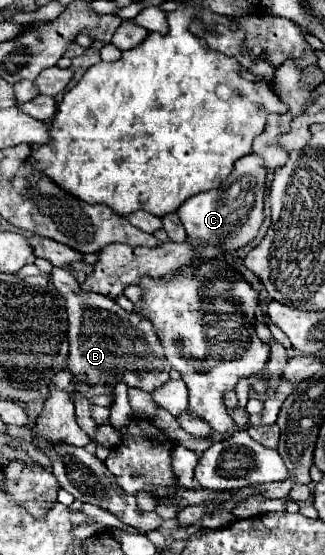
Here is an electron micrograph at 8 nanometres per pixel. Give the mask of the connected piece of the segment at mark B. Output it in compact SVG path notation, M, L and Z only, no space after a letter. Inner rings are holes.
M53 268L51 280L65 298L67 320L69 320L67 368L69 372L75 374L75 378L87 384L107 384L107 378L111 382L125 380L129 386L137 386L149 392L161 388L171 380L171 376L167 376L171 366L167 366L167 360L163 358L163 348L159 346L155 334L151 334L149 322L143 322L143 318L139 318L139 314L135 312L125 312L107 296L89 294L81 290L71 268ZM115 374L125 374L125 376L115 376Z

